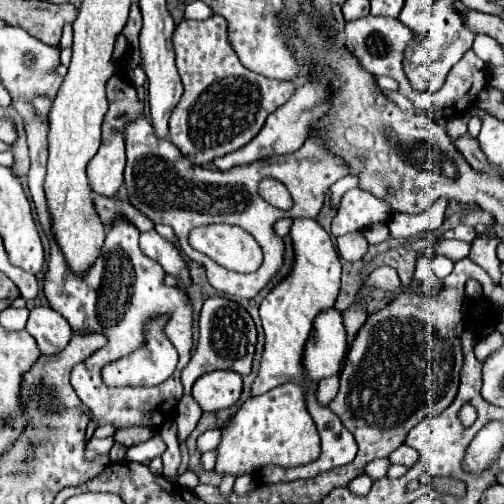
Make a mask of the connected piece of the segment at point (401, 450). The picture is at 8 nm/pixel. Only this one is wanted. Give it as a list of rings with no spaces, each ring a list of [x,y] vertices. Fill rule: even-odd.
[[[400,445],[400,447],[390,455],[390,461],[392,461],[392,463],[402,463],[402,465],[406,465],[406,467],[412,467],[412,465],[416,463],[416,459],[418,459],[418,453],[416,453],[412,447],[408,447],[408,445]]]

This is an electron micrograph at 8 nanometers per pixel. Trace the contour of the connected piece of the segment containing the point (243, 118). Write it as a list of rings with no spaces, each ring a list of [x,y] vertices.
[[[220,15],[204,21],[184,19],[174,31],[174,49],[184,93],[168,123],[170,141],[194,165],[212,163],[212,159],[250,143],[264,127],[266,117],[296,91],[294,81],[268,79],[242,67],[228,41],[228,23]]]

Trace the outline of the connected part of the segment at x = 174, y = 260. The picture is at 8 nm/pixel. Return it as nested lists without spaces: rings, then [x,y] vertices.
[[[154,229],[146,231],[140,235],[140,249],[146,257],[158,261],[166,273],[176,275],[180,279],[180,289],[186,291],[190,285],[190,275],[188,275],[188,267],[180,255],[180,251],[176,249],[176,245],[168,239],[164,239],[162,235],[158,235]]]

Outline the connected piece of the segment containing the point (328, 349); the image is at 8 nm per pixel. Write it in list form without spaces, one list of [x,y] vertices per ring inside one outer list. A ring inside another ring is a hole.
[[[340,311],[320,313],[312,333],[304,349],[304,373],[310,381],[322,381],[340,371],[340,361],[346,355],[346,331]]]

